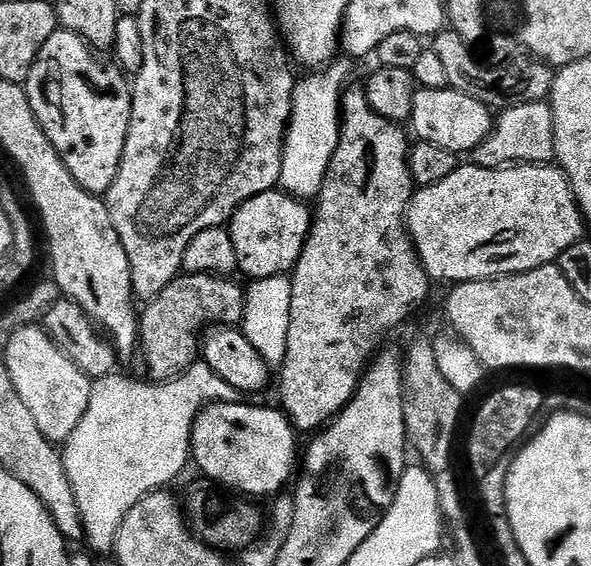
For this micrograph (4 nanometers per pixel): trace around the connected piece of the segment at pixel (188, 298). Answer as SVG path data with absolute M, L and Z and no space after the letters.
M184 272L159 296L151 299L145 310L139 311L138 354L144 357L144 366L149 374L147 377L152 382L167 382L170 378L177 378L183 370L189 370L201 355L202 335L209 328L217 324L224 328L236 328L243 323L246 290L232 280L228 276Z

